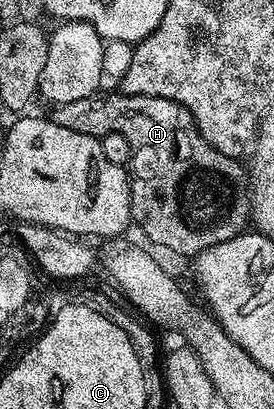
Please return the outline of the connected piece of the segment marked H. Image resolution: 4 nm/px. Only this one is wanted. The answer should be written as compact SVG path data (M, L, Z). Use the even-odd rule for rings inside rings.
M98 91L83 99L56 105L50 111L52 113L49 113L49 120L61 127L69 127L69 131L81 131L81 135L100 139L106 133L116 133L125 135L125 139L129 139L131 220L136 226L139 224L140 231L153 244L191 259L217 243L225 243L229 239L240 237L248 228L251 221L251 190L249 173L244 162L217 151L217 147L207 142L184 105L160 97L145 95L128 97L122 91L116 93ZM215 196L219 196L219 213L199 213L202 209L210 207L211 200Z

